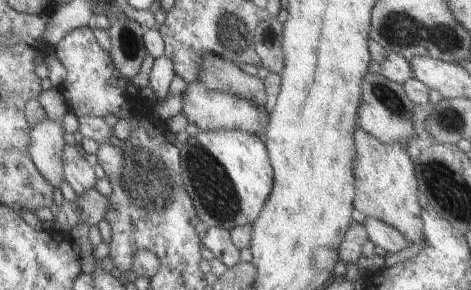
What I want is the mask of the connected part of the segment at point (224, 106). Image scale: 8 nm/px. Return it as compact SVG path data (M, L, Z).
M198 79L186 83L185 89L180 94L182 98L180 112L186 118L187 124L193 124L201 131L231 130L231 128L235 128L257 136L260 136L263 132L263 128L267 124L267 106L257 110L251 102L247 102L243 98L205 88Z

